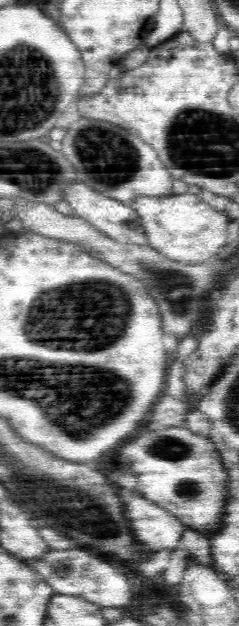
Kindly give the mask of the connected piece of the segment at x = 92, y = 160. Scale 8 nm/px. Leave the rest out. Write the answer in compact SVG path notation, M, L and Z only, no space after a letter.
M109 121L104 122L104 127L88 129L71 129L67 131L67 137L62 139L61 151L76 169L79 182L83 182L91 189L127 205L132 204L141 196L170 196L172 190L173 176L169 173L164 163L159 161L157 153L149 147L140 137L133 135L130 131L121 128Z

